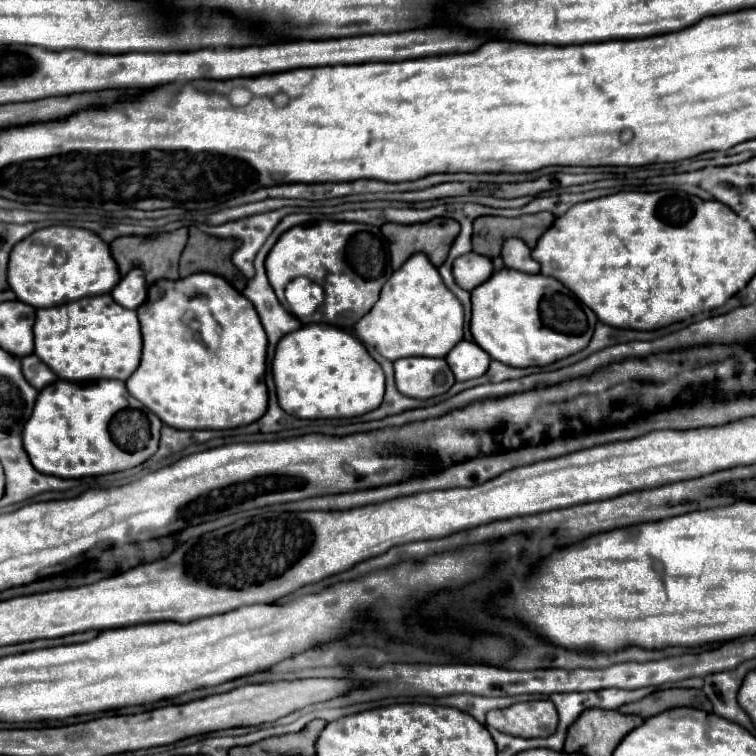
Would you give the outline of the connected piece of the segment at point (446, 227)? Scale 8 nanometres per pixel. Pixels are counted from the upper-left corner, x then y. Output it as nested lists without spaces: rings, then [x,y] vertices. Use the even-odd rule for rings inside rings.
[[[434,218],[430,222],[410,226],[384,224],[380,232],[388,240],[394,270],[416,252],[426,254],[434,266],[440,266],[448,256],[452,240],[460,232],[460,224],[452,218]]]

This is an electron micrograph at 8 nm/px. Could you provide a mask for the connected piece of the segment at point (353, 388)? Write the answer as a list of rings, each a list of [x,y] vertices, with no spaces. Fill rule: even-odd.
[[[306,324],[298,328],[298,332],[286,334],[278,342],[272,360],[272,376],[280,408],[296,418],[352,418],[378,408],[384,396],[384,372],[380,364],[368,354],[364,344],[356,336],[328,324]]]

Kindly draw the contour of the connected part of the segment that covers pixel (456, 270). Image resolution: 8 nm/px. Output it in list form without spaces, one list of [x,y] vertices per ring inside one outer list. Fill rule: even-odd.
[[[470,252],[470,254],[454,260],[452,274],[454,274],[456,284],[470,292],[472,288],[480,286],[482,282],[486,282],[492,276],[492,260]]]

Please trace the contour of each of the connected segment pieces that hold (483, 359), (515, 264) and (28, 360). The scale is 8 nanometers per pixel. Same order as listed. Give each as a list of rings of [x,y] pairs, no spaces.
[[[460,340],[446,356],[446,362],[450,364],[450,370],[458,382],[482,376],[488,370],[490,360],[492,358],[478,344],[468,340]]]
[[[518,238],[506,240],[506,244],[502,246],[502,254],[500,256],[502,256],[506,268],[518,270],[518,272],[526,272],[526,274],[538,274],[540,272],[540,264],[536,260],[532,260],[530,248]]]
[[[30,354],[30,356],[22,358],[22,372],[24,372],[26,380],[38,390],[46,388],[46,384],[56,380],[54,372],[50,372],[50,368],[46,364],[42,364],[42,360],[36,354]]]

